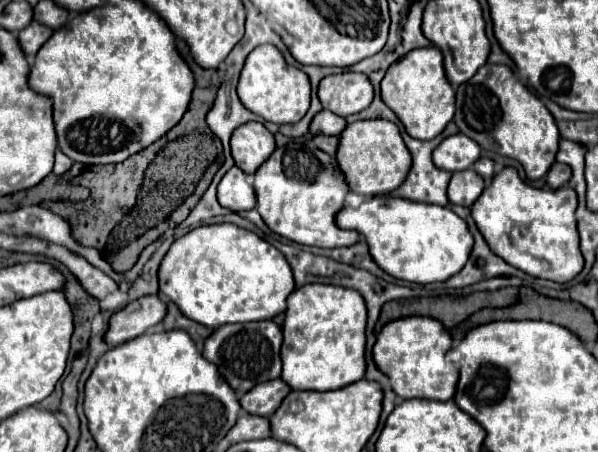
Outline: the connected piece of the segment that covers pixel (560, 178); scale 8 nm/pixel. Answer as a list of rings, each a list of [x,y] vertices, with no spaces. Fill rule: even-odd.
[[[553,163],[549,173],[547,173],[547,185],[551,189],[557,189],[561,185],[565,185],[569,179],[571,179],[571,169],[567,165],[561,165],[561,163]]]

